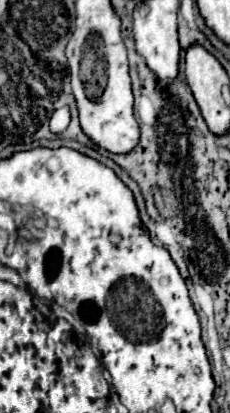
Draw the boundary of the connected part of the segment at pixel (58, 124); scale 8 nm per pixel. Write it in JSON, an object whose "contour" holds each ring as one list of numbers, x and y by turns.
{"contour":[[62,107,62,109,58,109,58,111,52,115,52,119,50,119,50,131,52,131,54,135,60,135,60,133,66,131,68,123,70,123,70,111,68,111,66,107]]}

